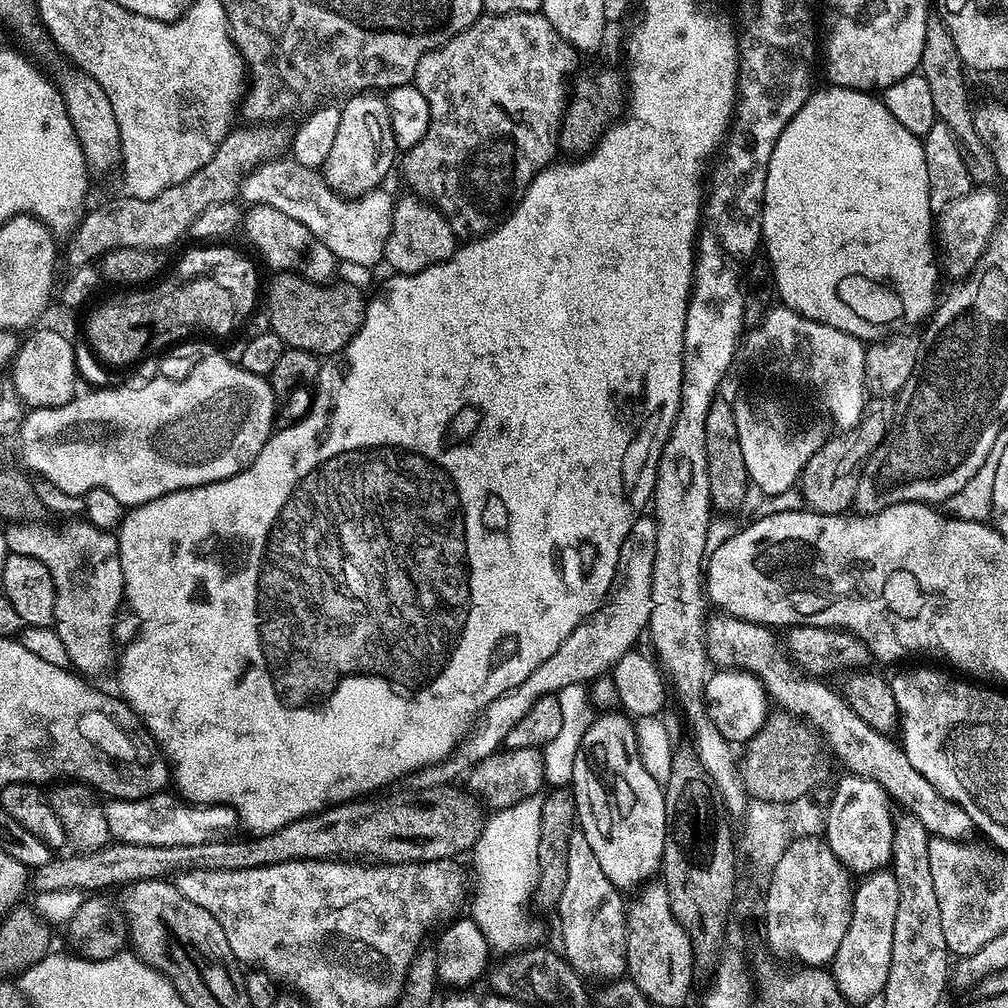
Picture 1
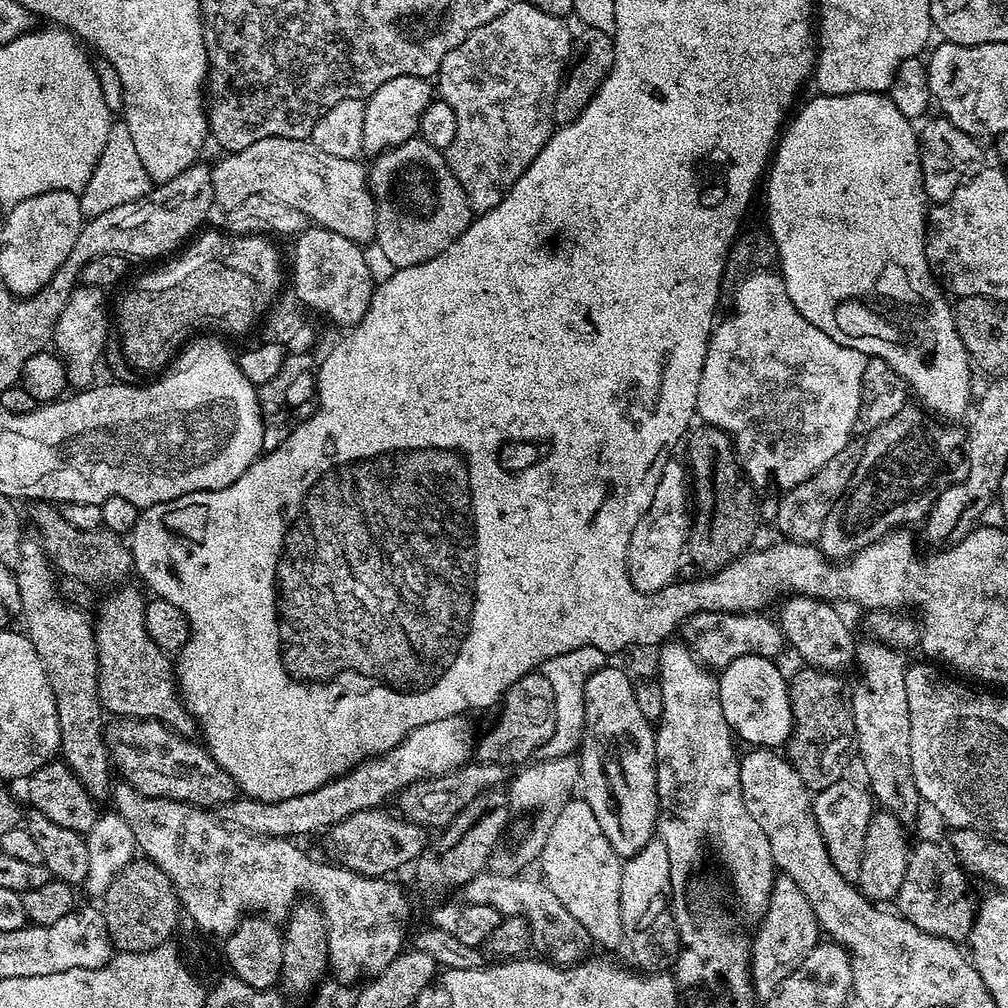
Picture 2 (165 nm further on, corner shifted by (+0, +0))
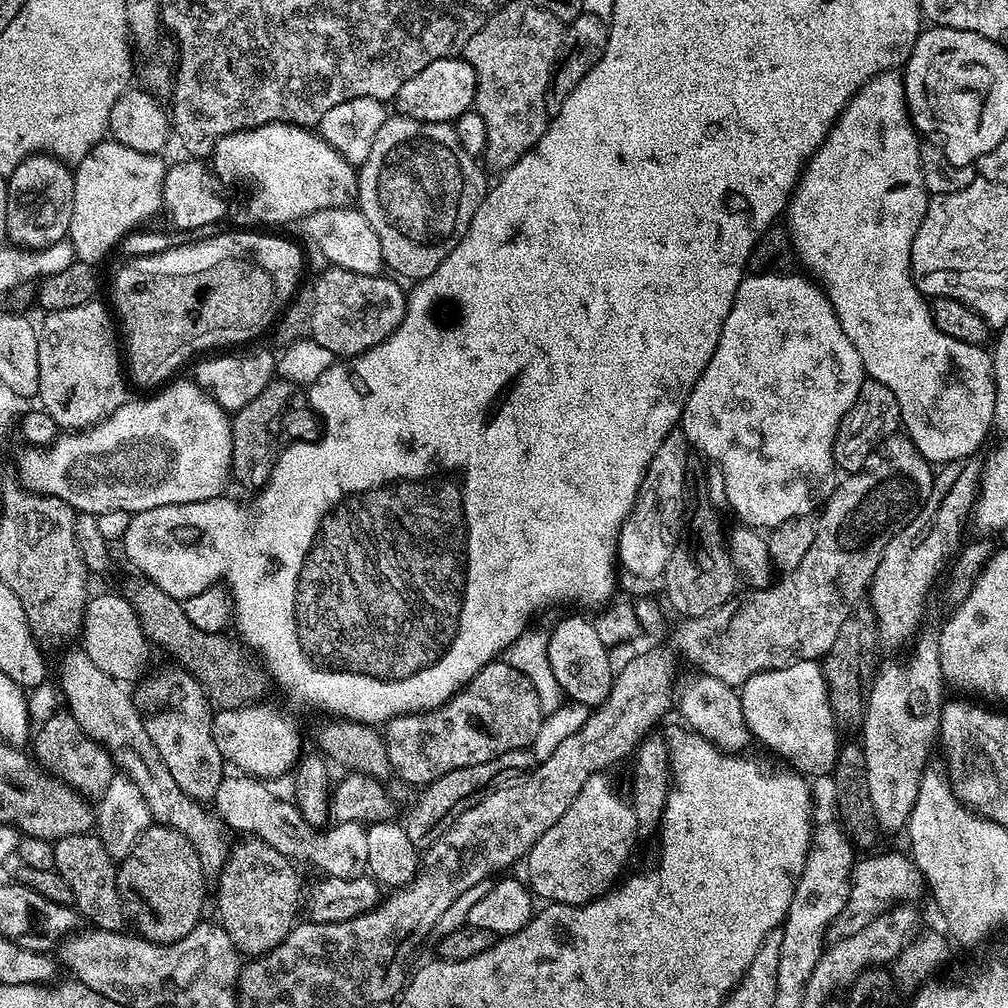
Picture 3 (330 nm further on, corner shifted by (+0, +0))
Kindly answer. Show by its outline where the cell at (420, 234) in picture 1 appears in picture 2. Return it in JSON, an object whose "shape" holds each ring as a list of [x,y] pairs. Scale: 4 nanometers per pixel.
{"shape":[[[413,138],[402,142],[398,146],[394,146],[388,152],[379,153],[373,160],[376,161],[370,164],[368,168],[368,186],[372,189],[372,197],[376,203],[376,239],[374,244],[375,247],[380,247],[381,254],[392,263],[391,267],[393,269],[405,268],[406,266],[418,266],[419,264],[430,262],[430,258],[442,254],[442,250],[446,250],[446,246],[453,244],[467,230],[469,224],[472,223],[474,219],[472,207],[468,204],[468,199],[458,182],[458,178],[454,178],[454,174],[450,170],[447,155],[441,149],[430,146],[430,142],[426,142],[425,140]]]}

